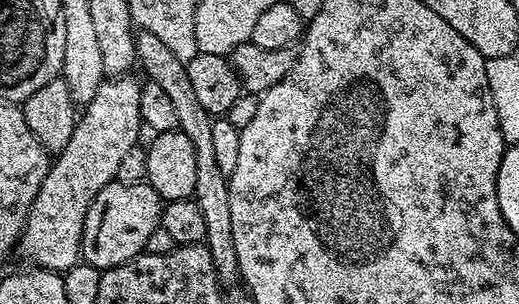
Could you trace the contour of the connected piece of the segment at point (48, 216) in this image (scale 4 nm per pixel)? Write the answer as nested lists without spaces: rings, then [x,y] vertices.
[[[130,74],[104,78],[97,93],[93,93],[93,101],[89,101],[82,108],[73,129],[73,137],[69,137],[69,145],[65,145],[65,149],[48,166],[45,181],[29,209],[23,232],[19,234],[17,251],[28,259],[28,264],[43,267],[46,271],[62,273],[80,262],[83,226],[85,217],[89,213],[89,205],[93,197],[97,197],[97,193],[105,189],[105,185],[115,182],[115,174],[121,165],[121,160],[125,158],[125,153],[129,153],[129,149],[137,146],[140,142],[139,131],[144,130],[139,108],[142,86],[140,80],[131,78]]]

